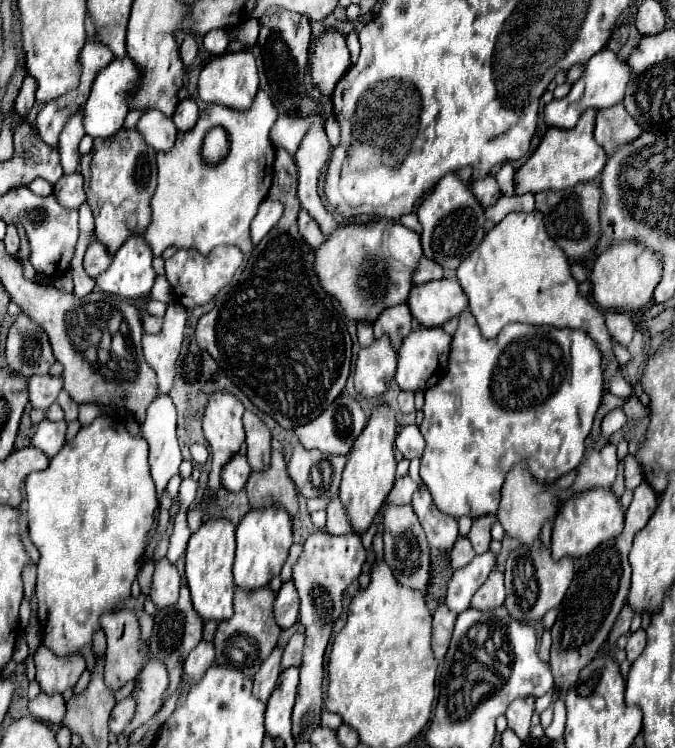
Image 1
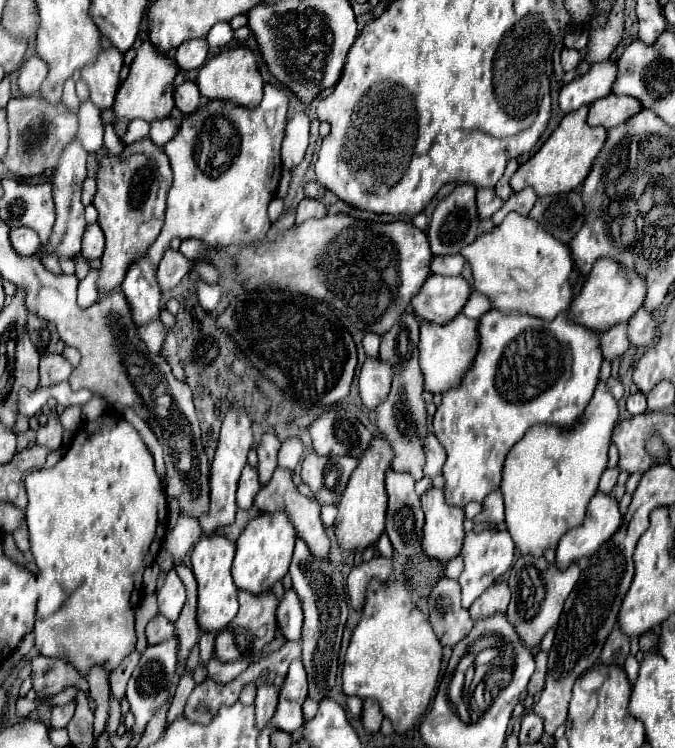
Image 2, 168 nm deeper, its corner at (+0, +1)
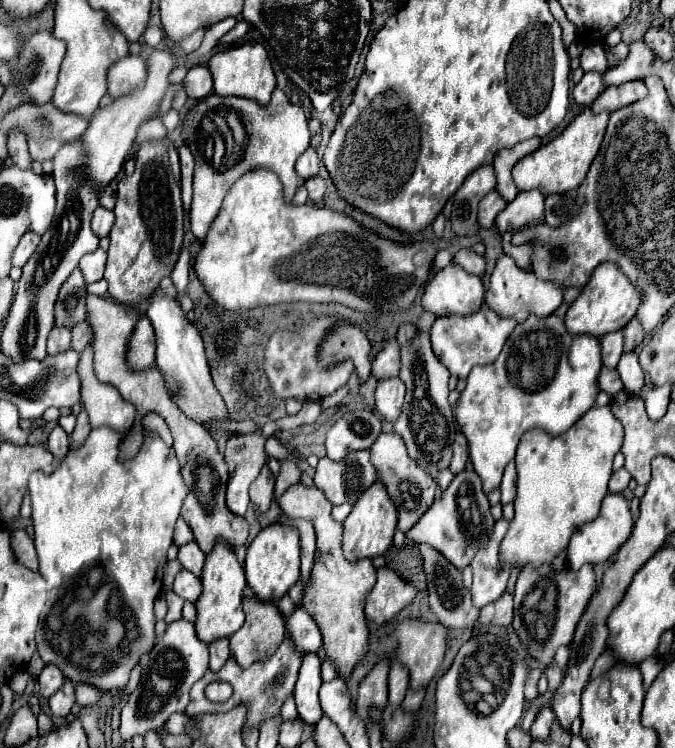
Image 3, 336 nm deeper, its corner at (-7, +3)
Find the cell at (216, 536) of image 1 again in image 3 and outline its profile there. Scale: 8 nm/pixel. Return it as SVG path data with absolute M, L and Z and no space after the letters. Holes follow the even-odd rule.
M217 540L213 550L207 554L201 584L203 584L203 592L201 592L199 600L195 602L195 608L197 608L197 622L195 622L197 636L207 644L217 640L217 638L225 638L225 636L229 638L245 622L243 608L241 608L241 598L243 598L243 590L245 590L247 582L245 582L243 566L239 564L233 548L225 540Z

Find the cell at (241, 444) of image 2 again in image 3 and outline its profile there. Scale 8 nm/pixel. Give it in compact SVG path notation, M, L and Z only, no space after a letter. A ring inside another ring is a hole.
M261 428L247 434L237 434L237 440L227 440L227 508L237 516L245 516L245 510L249 506L249 484L257 478L259 470L265 464L265 440L267 438L263 436Z

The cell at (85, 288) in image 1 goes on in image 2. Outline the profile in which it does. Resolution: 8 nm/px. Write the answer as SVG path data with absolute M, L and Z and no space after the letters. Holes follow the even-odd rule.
M90 270L90 274L84 280L80 280L80 286L78 286L78 304L82 308L88 308L88 306L92 306L98 300L96 278L98 278L98 272Z

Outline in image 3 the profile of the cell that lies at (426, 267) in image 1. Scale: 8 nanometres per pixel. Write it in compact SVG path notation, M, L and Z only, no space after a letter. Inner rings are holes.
M461 248L461 250L455 254L453 262L455 262L457 266L461 266L465 272L475 274L475 276L481 276L481 274L485 272L485 260L483 260L483 256L475 254L471 248Z

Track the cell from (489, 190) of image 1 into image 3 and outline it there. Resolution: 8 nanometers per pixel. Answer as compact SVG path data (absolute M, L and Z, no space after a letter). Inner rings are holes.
M497 190L489 192L481 204L479 204L479 224L481 228L491 228L495 222L495 216L507 206L507 200L497 194Z

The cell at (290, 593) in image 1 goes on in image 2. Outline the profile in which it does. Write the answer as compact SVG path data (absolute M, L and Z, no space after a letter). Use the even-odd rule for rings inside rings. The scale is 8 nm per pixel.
M288 590L284 600L278 606L276 612L278 618L278 626L282 630L282 634L286 636L286 640L300 640L302 638L302 622L304 622L304 614L302 614L302 606L298 600L298 594L294 590Z

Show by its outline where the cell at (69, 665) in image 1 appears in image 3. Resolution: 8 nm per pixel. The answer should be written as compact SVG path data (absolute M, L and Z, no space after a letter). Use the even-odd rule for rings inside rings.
M45 664L45 668L39 674L41 696L43 698L51 698L61 688L63 682L65 682L65 676L61 674L61 670L55 664Z

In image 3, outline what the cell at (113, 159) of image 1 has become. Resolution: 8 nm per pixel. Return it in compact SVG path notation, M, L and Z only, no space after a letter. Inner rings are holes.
M161 140L147 142L139 148L135 156L135 172L123 178L117 186L117 204L115 204L115 224L109 234L109 250L107 250L107 268L105 280L109 284L109 296L113 296L119 304L139 306L139 314L145 312L145 300L153 290L159 288L159 280L169 276L173 264L177 262L181 244L183 244L183 208L181 208L181 184L175 178L175 168L169 166L167 148Z

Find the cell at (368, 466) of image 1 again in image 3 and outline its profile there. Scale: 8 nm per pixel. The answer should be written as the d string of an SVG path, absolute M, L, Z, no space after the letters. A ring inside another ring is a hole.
M375 480L353 504L351 514L343 522L343 550L349 560L359 558L375 558L385 554L385 550L393 542L393 534L397 528L397 508L391 502L389 494L385 492L385 486Z

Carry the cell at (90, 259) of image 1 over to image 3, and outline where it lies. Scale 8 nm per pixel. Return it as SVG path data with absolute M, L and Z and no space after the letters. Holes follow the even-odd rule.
M99 206L99 208L95 210L95 214L93 214L93 224L91 224L91 228L93 228L93 232L95 232L99 238L105 238L105 236L109 236L109 232L111 232L111 228L113 228L113 222L115 222L113 212Z

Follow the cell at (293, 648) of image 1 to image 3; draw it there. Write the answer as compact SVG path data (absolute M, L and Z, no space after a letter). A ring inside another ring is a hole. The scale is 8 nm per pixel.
M289 636L283 638L279 648L271 656L259 660L257 664L251 664L249 668L241 668L233 658L229 658L227 664L219 672L209 670L197 684L193 684L193 688L191 688L191 704L189 704L189 708L193 710L191 714L223 714L223 712L229 712L231 708L245 702L249 706L249 722L247 722L247 726L259 726L265 718L271 718L271 716L279 714L279 708L281 708L285 696L289 696L293 692L293 688L295 688L299 664L301 664L301 654L297 652L297 646L293 646ZM215 680L229 682L231 688L233 688L233 696L225 704L213 704L203 696L205 686L215 682Z

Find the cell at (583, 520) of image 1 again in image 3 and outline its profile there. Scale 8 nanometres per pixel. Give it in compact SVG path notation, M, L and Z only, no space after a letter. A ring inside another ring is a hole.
M607 494L601 504L599 516L577 528L577 532L571 536L571 542L567 546L567 560L571 570L579 570L583 564L601 564L607 562L629 538L633 528L633 518L629 512L629 502L623 498L623 494Z

